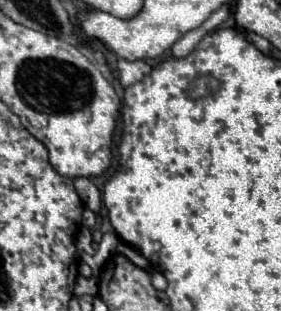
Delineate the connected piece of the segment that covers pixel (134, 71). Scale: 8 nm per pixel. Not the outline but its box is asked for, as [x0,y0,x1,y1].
[119,59,151,83]

